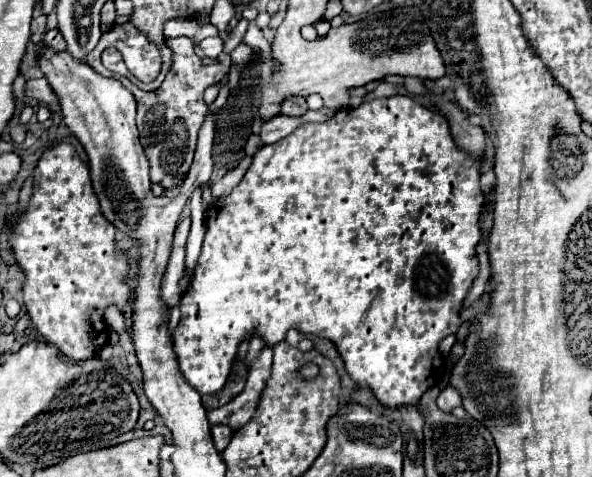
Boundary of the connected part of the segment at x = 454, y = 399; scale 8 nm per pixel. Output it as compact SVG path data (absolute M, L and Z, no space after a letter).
M445 387L443 391L441 391L441 395L439 395L439 399L437 399L437 405L439 405L439 409L443 409L443 411L451 411L451 409L455 409L455 407L459 407L461 405L461 395L459 395L459 391L455 389L455 387Z

